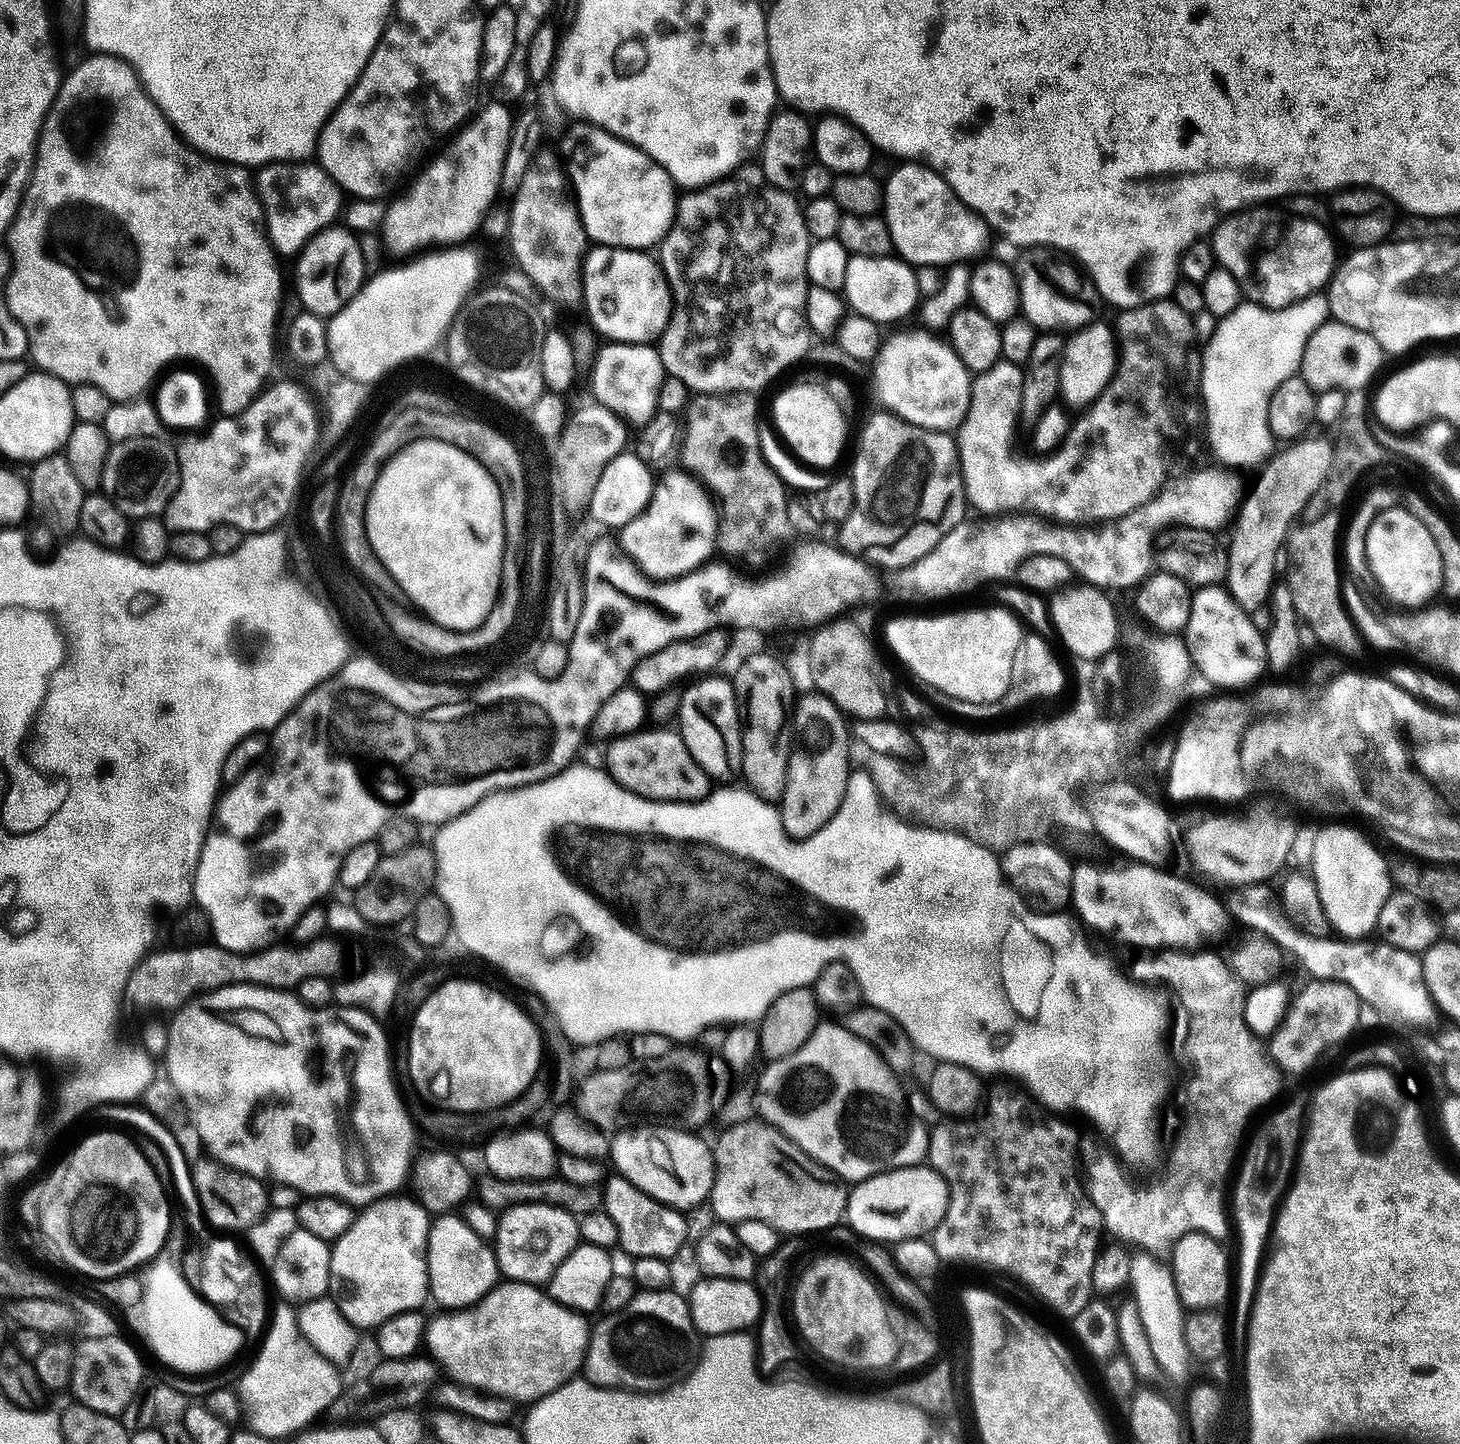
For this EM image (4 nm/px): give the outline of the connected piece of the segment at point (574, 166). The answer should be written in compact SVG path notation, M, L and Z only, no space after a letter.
M583 122L571 126L568 140L573 148L568 160L566 156L566 171L589 241L610 248L655 249L676 219L678 188L672 183L670 174L666 174L666 170L662 170L662 166L658 166L658 162L651 160L645 152L606 130Z

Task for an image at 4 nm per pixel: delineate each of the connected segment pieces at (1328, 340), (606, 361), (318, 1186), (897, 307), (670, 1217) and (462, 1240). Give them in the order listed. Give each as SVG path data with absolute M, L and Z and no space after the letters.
M1329 319L1322 326L1318 326L1314 334L1310 334L1310 342L1306 342L1298 375L1317 394L1326 390L1340 390L1345 394L1351 394L1359 388L1366 387L1375 378L1376 371L1384 359L1384 349L1378 346L1374 338L1370 338L1370 334Z
M651 343L605 345L596 360L596 381L592 384L595 403L609 408L629 425L644 426L658 411L658 390L666 375L660 353Z
M230 984L199 993L175 1009L173 1016L176 1017L168 1024L168 1045L162 1057L163 1071L170 1082L174 1082L178 1094L182 1094L182 1102L188 1107L194 1126L198 1126L200 1141L211 1159L227 1168L255 1176L258 1180L289 1184L304 1196L333 1196L353 1206L372 1204L383 1196L399 1193L403 1184L405 1187L414 1159L412 1143L418 1137L418 1132L405 1097L400 1097L396 1089L396 1080L392 1077L392 1056L388 1053L388 1036L384 1033L385 1025L381 1021L357 1008L312 1008L302 1003L300 997L292 992L286 996L276 996L276 988L254 984Z
M895 255L882 258L849 256L846 262L846 282L842 294L855 315L870 318L876 324L887 326L904 320L917 311L922 299L916 281L916 268Z
M619 1174L609 1175L602 1185L602 1191L602 1209L617 1226L618 1248L628 1258L662 1258L671 1261L672 1256L679 1254L684 1239L690 1236L685 1213L681 1209L671 1208L669 1204L650 1198L650 1194L638 1190L638 1186Z
M440 1214L428 1225L428 1249L426 1250L428 1263L428 1295L437 1300L444 1310L459 1310L477 1304L479 1300L492 1288L495 1288L500 1276L500 1267L496 1264L496 1254L489 1241L479 1237L464 1221L460 1214Z

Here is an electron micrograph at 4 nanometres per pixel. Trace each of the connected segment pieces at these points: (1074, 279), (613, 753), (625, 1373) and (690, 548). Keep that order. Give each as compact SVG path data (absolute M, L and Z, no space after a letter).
M1047 246L1025 248L1019 254L1020 261L1014 264L1014 271L1020 287L1023 319L1040 330L1075 330L1097 319L1096 311L1102 307L1100 291L1067 255Z
M670 728L639 730L614 738L608 745L607 769L624 788L648 800L692 803L704 800L712 790L711 777L705 774L686 748L683 738Z
M637 1291L630 1306L601 1315L601 1320L591 1325L582 1369L591 1384L629 1392L658 1392L690 1375L702 1337L690 1318L687 1299L672 1291Z
M687 470L672 471L665 471L665 476L655 481L652 497L644 507L644 512L635 516L618 532L618 540L625 553L635 560L648 576L656 580L674 580L677 576L685 576L699 568L701 564L709 563L713 559L712 552L717 551L716 538L720 531L718 504L710 495L709 489Z

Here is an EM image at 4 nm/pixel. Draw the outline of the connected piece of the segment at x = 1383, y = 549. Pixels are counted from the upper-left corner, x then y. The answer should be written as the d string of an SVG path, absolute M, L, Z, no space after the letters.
M1391 506L1381 509L1380 513L1369 524L1366 534L1365 554L1368 555L1370 570L1373 572L1373 581L1393 600L1393 605L1404 610L1416 610L1427 605L1442 588L1443 570L1442 558L1438 554L1438 546L1434 546L1434 538L1430 538L1430 530L1422 526L1414 514L1410 514L1403 506Z

